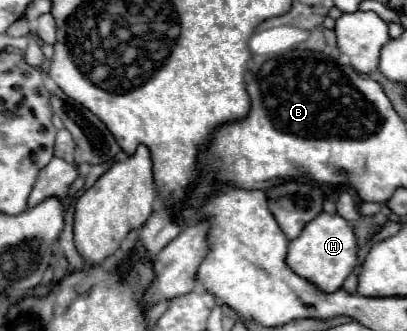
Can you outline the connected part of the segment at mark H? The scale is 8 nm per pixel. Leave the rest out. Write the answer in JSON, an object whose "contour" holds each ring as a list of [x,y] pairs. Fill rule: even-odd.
{"contour":[[[319,213],[307,227],[301,231],[297,239],[289,243],[287,253],[287,265],[293,273],[313,283],[323,293],[335,293],[341,289],[343,281],[349,277],[349,273],[355,267],[357,259],[357,241],[351,225],[339,217],[329,213]]]}

